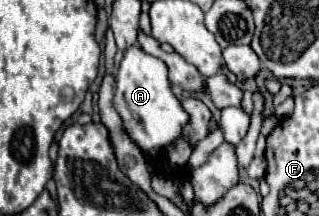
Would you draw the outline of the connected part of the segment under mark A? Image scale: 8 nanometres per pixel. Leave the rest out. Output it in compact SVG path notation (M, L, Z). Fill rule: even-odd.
M130 46L124 50L124 58L116 74L114 108L118 110L122 126L132 138L132 142L144 154L148 154L154 164L164 158L160 156L160 152L164 152L166 146L182 138L182 130L190 120L188 112L182 108L180 100L170 90L166 64L160 58L146 54L140 46Z

